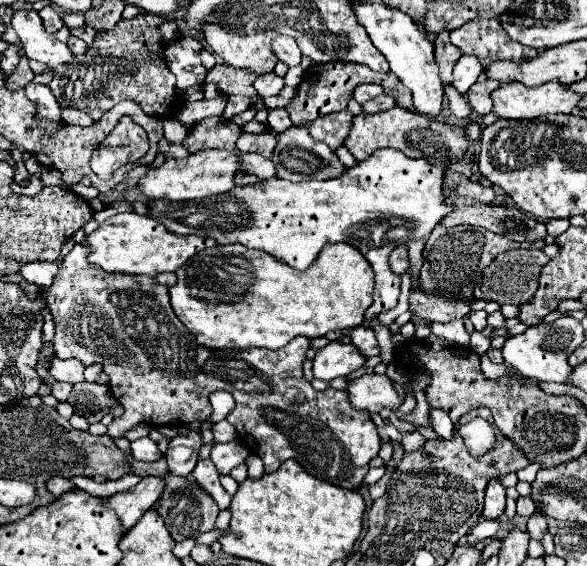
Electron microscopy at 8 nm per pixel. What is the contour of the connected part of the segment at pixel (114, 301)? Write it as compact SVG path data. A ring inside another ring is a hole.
M77 243L73 251L61 261L53 285L47 289L47 305L55 323L55 355L61 359L75 357L83 365L101 363L109 375L113 397L125 407L123 417L113 419L109 435L121 437L125 431L139 423L151 427L161 425L187 425L193 421L209 419L209 393L215 389L229 391L235 397L235 409L229 413L229 423L237 429L239 439L251 453L259 455L265 463L265 473L273 473L289 457L295 459L313 477L333 483L343 489L357 489L369 471L369 459L377 457L381 439L377 427L367 411L351 407L347 391L315 391L303 377L305 353L311 339L297 337L277 351L249 349L249 351L213 351L195 343L193 335L175 317L167 287L159 285L153 277L105 273L87 261L87 249Z

